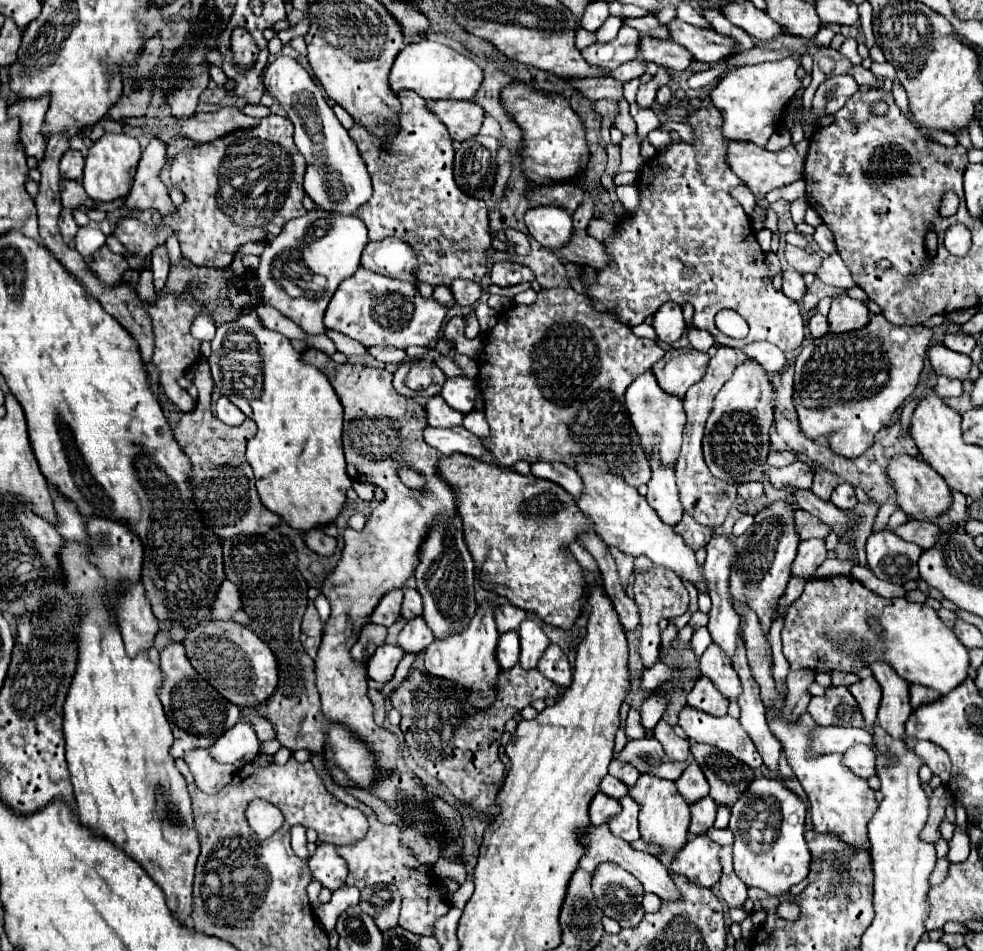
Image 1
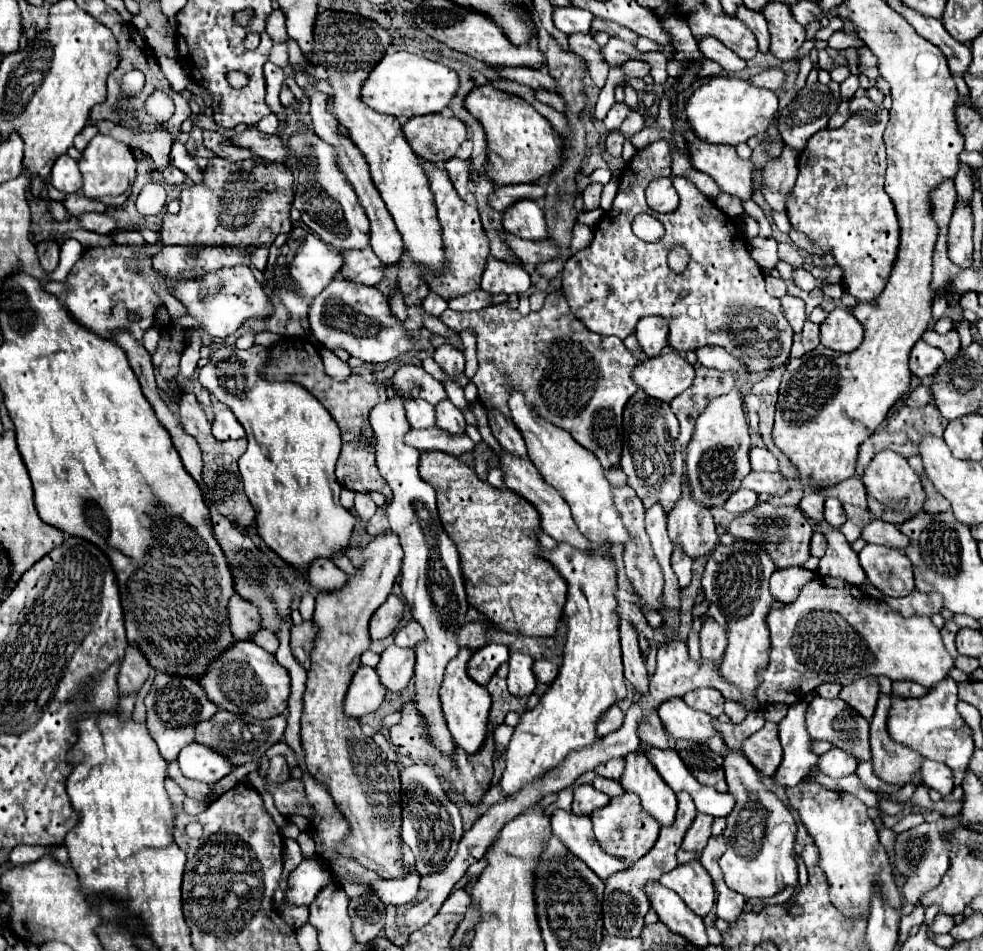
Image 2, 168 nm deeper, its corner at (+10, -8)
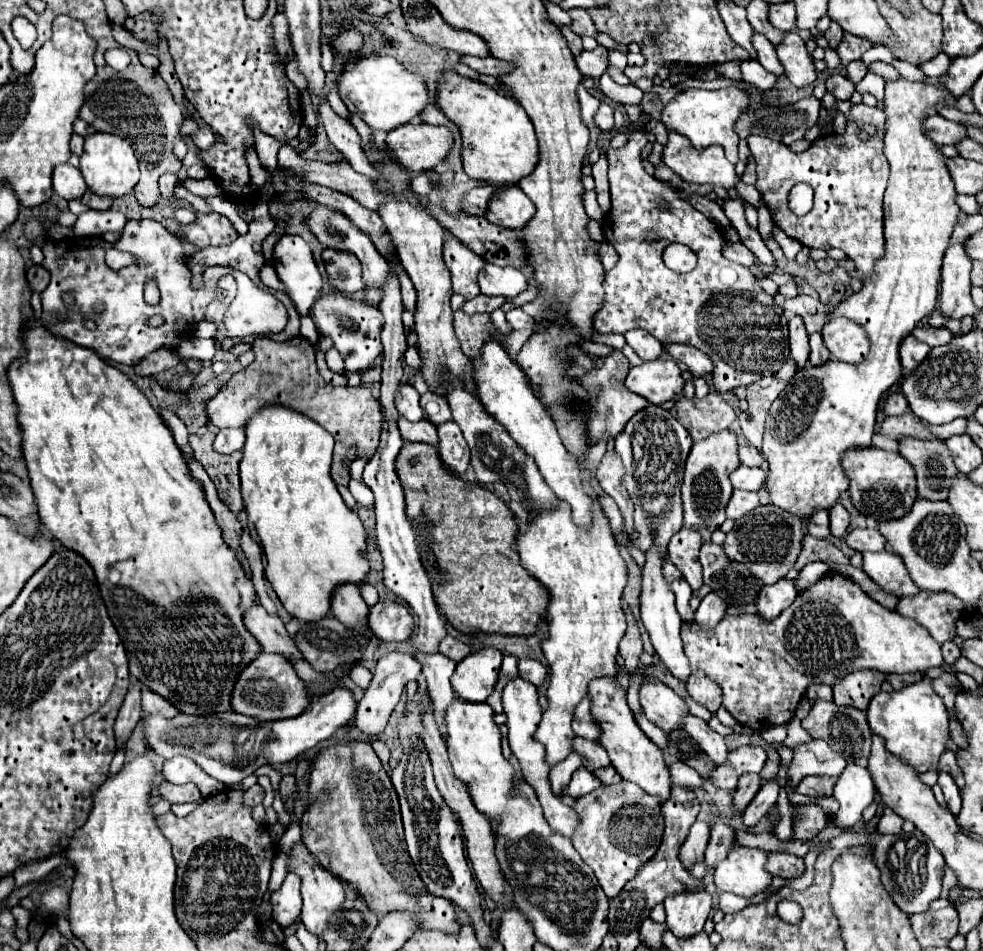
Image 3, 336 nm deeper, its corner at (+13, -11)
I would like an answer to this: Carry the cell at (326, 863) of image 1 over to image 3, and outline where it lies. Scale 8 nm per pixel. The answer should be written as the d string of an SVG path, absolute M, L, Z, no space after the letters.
M289 873L281 885L279 891L271 895L271 905L273 905L273 919L281 925L287 927L293 921L299 919L301 913L301 879L295 873Z

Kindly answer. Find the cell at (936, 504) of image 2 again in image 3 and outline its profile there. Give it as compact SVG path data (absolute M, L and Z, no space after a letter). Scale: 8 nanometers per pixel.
M905 437L899 441L899 453L915 469L919 497L929 501L947 499L955 465L943 441L919 441Z

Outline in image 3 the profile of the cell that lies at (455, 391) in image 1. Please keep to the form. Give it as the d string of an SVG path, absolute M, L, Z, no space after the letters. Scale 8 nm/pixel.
M445 421L441 423L441 427L437 427L439 431L439 455L443 459L443 463L457 475L463 475L469 467L469 447L461 435L461 429L457 427L457 423L453 421Z

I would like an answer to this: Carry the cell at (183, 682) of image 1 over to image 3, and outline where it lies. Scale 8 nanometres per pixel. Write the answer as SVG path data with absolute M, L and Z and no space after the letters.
M143 687L143 689L141 689L141 695L143 695L143 713L147 713L147 715L161 713L161 715L165 715L165 717L175 717L175 715L181 713L181 711L177 711L167 699L163 699L161 695L149 691L149 687Z

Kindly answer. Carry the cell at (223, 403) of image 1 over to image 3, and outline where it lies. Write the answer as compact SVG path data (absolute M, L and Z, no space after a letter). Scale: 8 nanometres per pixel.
M227 427L227 429L221 429L215 437L215 443L213 443L213 449L217 453L231 453L231 451L237 451L241 449L245 443L245 433L243 429L237 429L237 427Z

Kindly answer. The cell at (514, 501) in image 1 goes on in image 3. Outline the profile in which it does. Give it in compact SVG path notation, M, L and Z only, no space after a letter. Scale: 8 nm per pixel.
M407 443L401 449L395 467L405 489L407 517L419 519L419 511L423 511L427 521L431 523L431 547L443 573L443 583L433 587L433 595L447 621L461 633L499 633L519 637L533 635L549 605L549 591L533 575L529 575L519 561L519 553L515 551L519 527L509 505L491 489L479 483L463 481L461 477L457 477L457 473L451 473L443 465L439 451L433 445Z

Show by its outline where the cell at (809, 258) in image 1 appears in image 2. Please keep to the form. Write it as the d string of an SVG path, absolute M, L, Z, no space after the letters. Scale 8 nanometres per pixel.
M756 236L756 238L748 238L746 240L746 250L752 256L752 260L756 260L760 264L760 268L770 268L774 270L778 264L778 250L776 250L776 240L764 238L764 236Z

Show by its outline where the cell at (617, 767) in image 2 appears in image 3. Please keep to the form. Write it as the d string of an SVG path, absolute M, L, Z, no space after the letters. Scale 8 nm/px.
M577 737L577 739L573 739L573 749L579 749L579 751L583 751L583 755L587 755L585 767L589 771L595 771L595 769L601 769L601 767L609 767L611 765L607 751L601 745L597 745L595 741L591 743L589 739Z

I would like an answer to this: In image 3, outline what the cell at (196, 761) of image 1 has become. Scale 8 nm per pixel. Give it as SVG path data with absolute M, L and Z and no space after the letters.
M163 783L159 787L159 793L171 801L171 803L193 803L197 799L201 799L201 793L197 791L197 787L193 783L185 783L185 785L173 785L173 783Z

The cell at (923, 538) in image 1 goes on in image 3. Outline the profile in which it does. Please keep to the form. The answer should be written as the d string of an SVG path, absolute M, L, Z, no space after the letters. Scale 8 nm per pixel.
M853 529L845 539L851 549L861 553L885 549L885 537L879 533L879 529Z

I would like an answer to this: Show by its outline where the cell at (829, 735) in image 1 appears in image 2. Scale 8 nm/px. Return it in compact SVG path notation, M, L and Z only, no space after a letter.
M806 702L794 704L778 724L778 734L784 750L784 760L774 774L774 782L778 786L796 786L816 766L818 756L810 750L812 738L808 736L804 724L806 708Z

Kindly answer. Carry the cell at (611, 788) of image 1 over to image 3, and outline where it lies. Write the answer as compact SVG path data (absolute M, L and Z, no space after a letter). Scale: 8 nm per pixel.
M603 767L603 771L595 771L593 773L603 785L617 785L617 783L621 783L621 777L619 777L619 773L613 769L613 767Z

